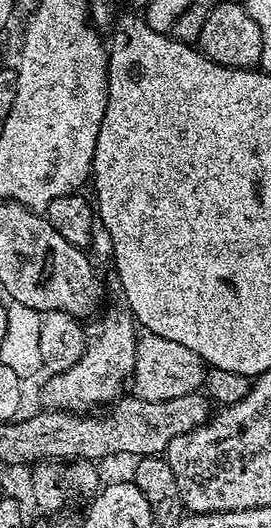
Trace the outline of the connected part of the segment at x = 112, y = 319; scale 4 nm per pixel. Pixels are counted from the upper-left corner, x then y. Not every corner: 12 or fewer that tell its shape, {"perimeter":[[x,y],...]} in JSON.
{"perimeter":[[131,312],[87,322],[78,363],[47,378],[47,408],[85,414],[125,392],[136,366]]}

